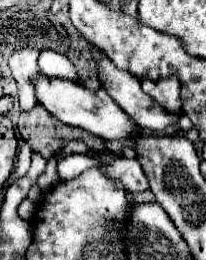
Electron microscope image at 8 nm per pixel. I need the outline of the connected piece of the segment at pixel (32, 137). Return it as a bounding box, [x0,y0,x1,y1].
[18,104,104,158]

